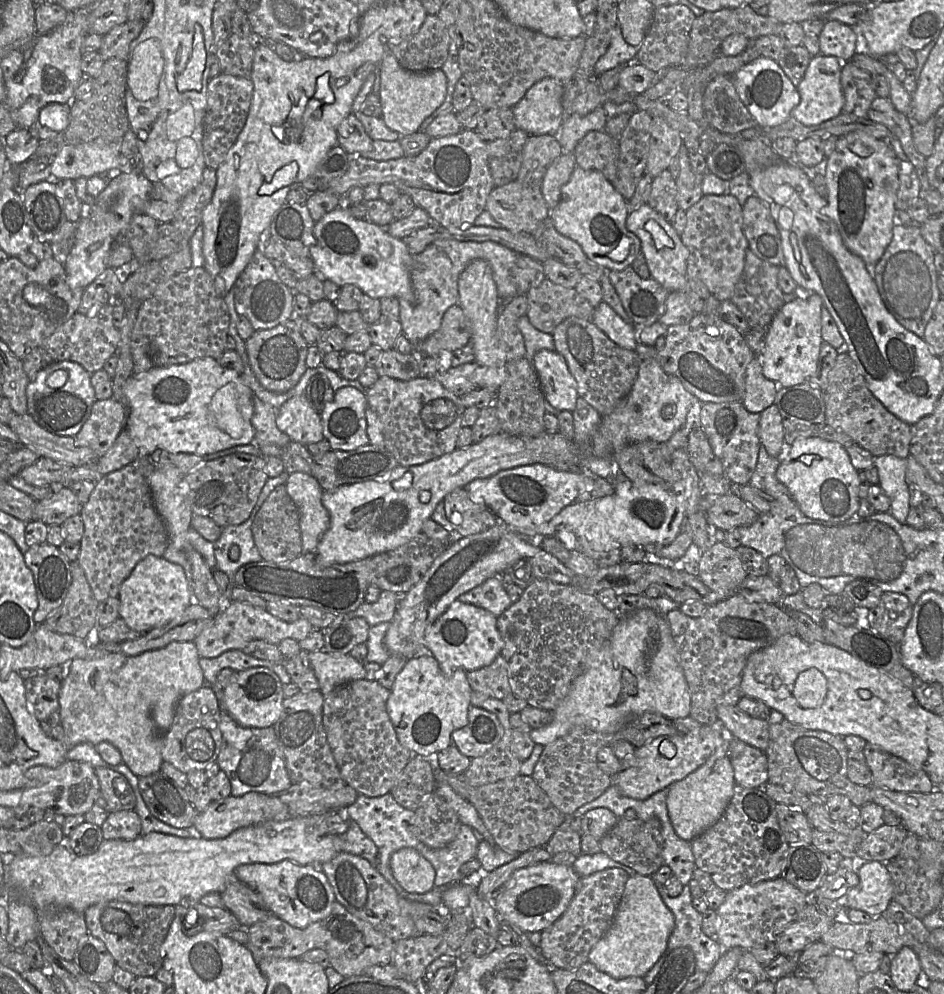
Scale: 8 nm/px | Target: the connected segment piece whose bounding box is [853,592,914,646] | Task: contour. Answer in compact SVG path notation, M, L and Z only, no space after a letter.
M883 592L875 608L853 610L858 613L858 621L853 626L869 627L899 646L912 618L913 606L904 594Z

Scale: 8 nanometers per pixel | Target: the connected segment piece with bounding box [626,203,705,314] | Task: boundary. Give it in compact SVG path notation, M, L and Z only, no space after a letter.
M646 203L630 210L626 219L626 228L640 239L641 253L647 262L651 277L668 291L684 293L694 313L704 312L705 300L692 291L687 283L688 249L670 223Z

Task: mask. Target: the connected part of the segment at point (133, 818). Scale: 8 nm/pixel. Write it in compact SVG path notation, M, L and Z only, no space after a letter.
M134 810L109 812L101 826L105 840L132 840L142 836L141 819Z

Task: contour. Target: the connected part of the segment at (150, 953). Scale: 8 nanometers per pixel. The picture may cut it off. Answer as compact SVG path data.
M111 900L88 907L84 918L89 934L105 944L116 965L136 977L153 977L163 966L161 947L175 917L175 910L174 905L144 905Z

